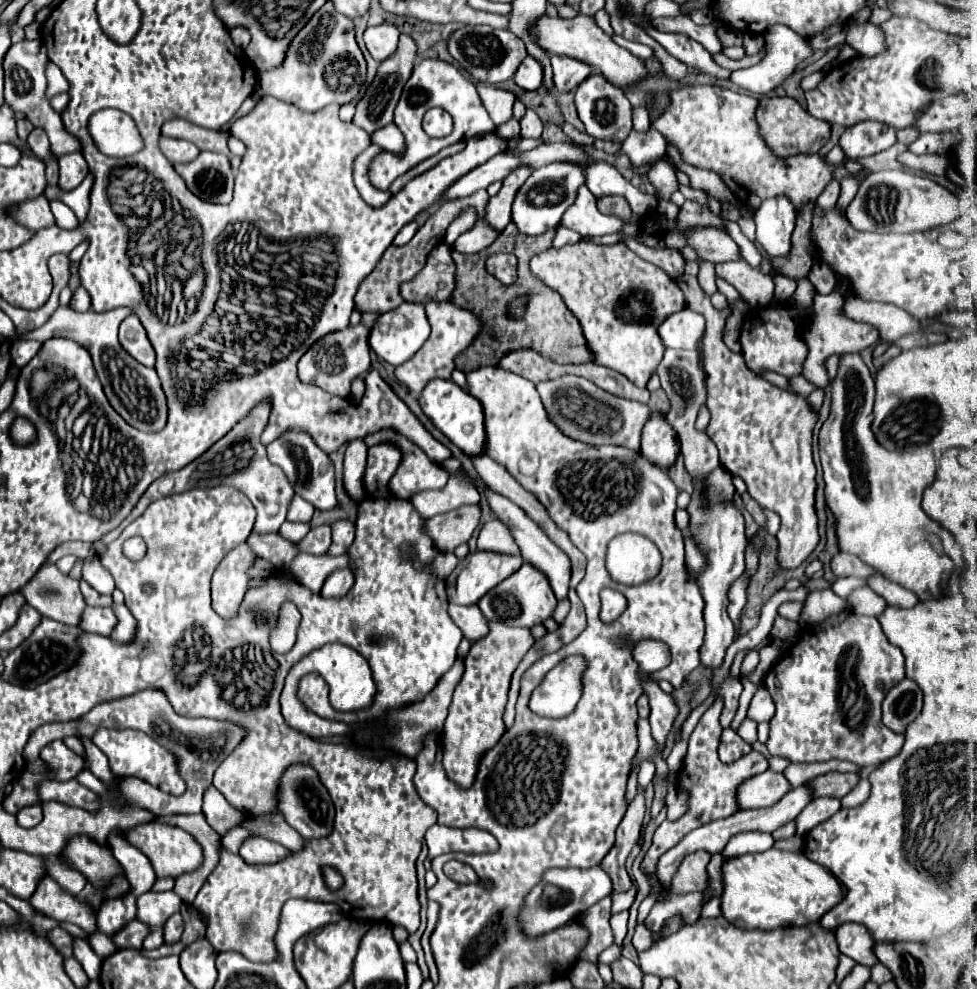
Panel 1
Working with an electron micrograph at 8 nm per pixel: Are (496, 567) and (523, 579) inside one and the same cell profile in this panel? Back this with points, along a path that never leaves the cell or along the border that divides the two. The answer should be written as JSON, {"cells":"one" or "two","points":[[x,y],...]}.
{"cells":"two","points":[[477,604],[490,590],[493,590],[504,580],[507,580],[515,571],[518,571],[523,563]]}

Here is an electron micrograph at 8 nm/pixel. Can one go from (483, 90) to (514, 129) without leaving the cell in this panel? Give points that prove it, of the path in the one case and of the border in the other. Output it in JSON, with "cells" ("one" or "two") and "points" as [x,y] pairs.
{"cells":"two","points":[[496,129],[506,124],[506,122],[510,121],[513,117]]}

